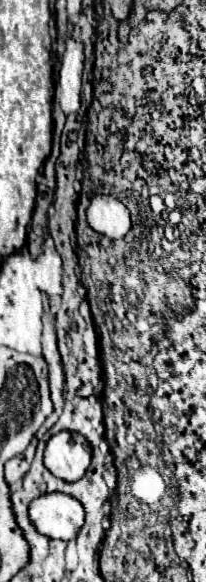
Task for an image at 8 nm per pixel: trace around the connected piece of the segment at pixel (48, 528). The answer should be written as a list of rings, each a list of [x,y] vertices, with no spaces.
[[[55,492],[33,500],[29,506],[29,518],[43,536],[71,542],[83,526],[85,510],[79,500]]]

